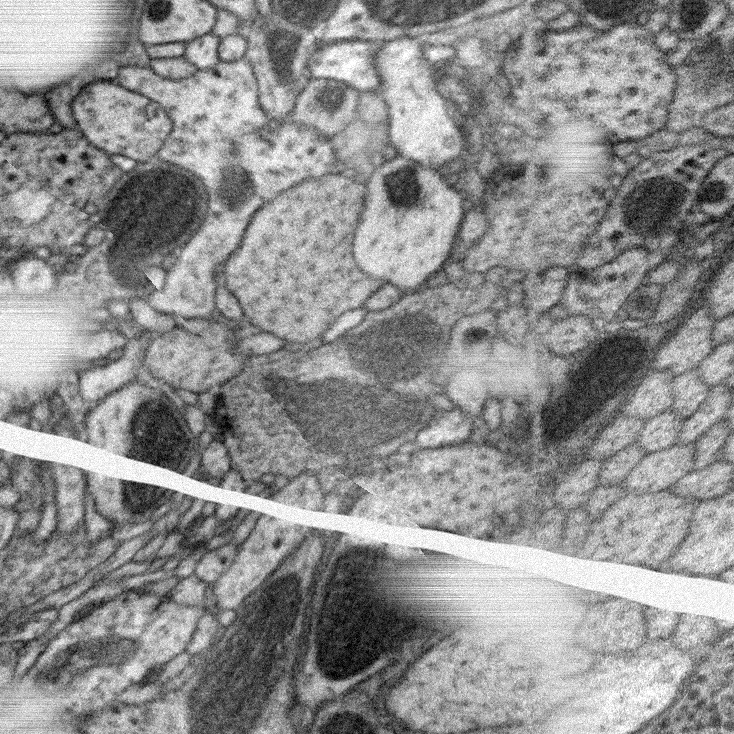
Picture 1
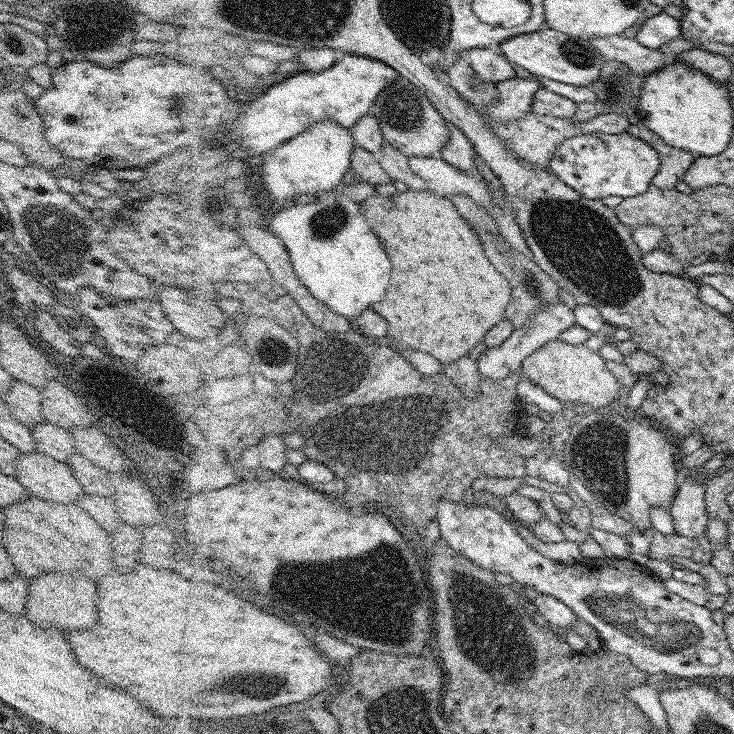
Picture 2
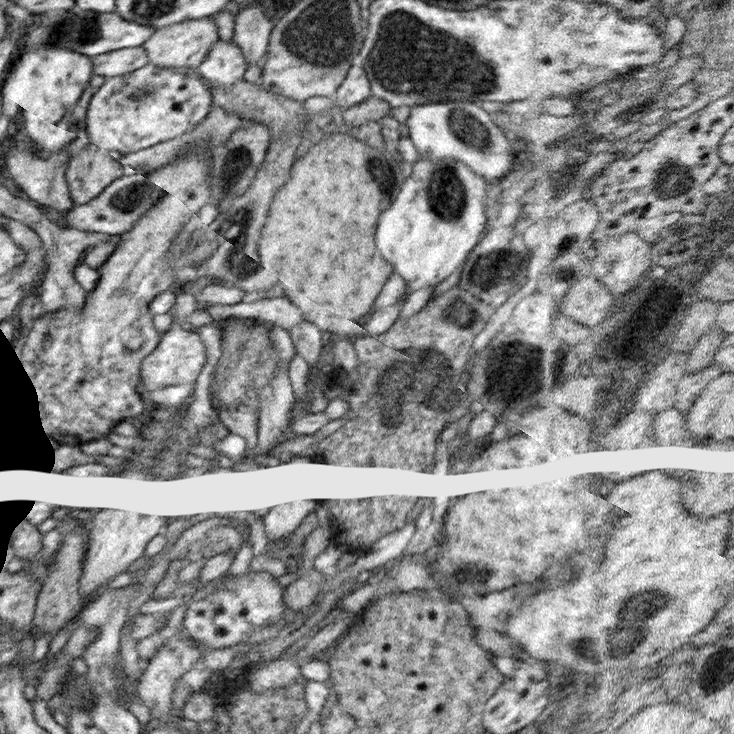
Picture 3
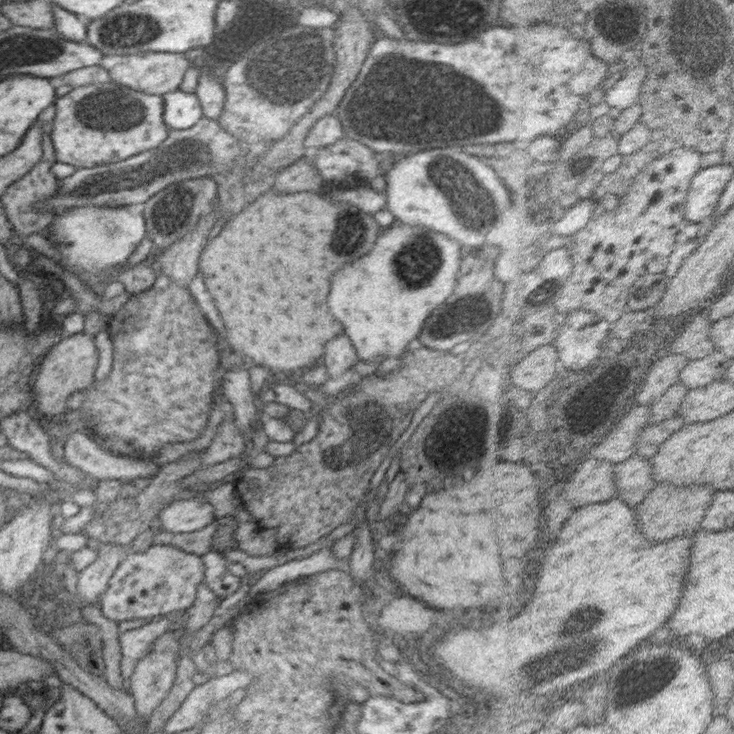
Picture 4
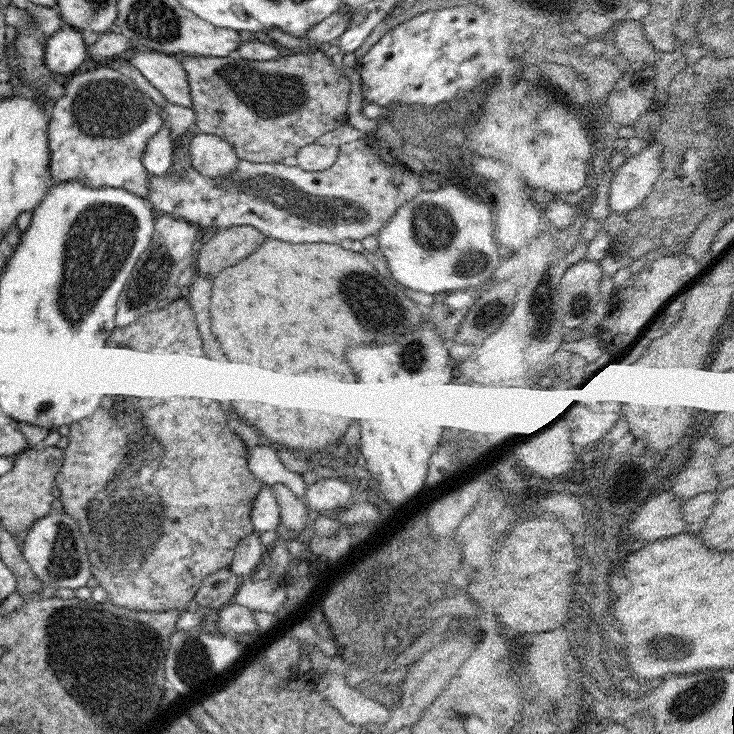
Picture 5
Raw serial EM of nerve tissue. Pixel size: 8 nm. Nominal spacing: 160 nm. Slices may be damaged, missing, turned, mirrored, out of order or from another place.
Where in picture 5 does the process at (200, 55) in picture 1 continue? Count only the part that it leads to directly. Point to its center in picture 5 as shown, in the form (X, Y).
(158, 155)

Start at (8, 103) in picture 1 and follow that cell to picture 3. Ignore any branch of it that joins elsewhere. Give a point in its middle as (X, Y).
(42, 179)

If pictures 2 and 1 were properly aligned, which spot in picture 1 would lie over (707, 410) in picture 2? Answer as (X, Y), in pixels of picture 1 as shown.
(49, 399)

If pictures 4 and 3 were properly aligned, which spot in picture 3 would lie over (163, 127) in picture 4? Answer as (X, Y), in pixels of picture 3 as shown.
(202, 99)

